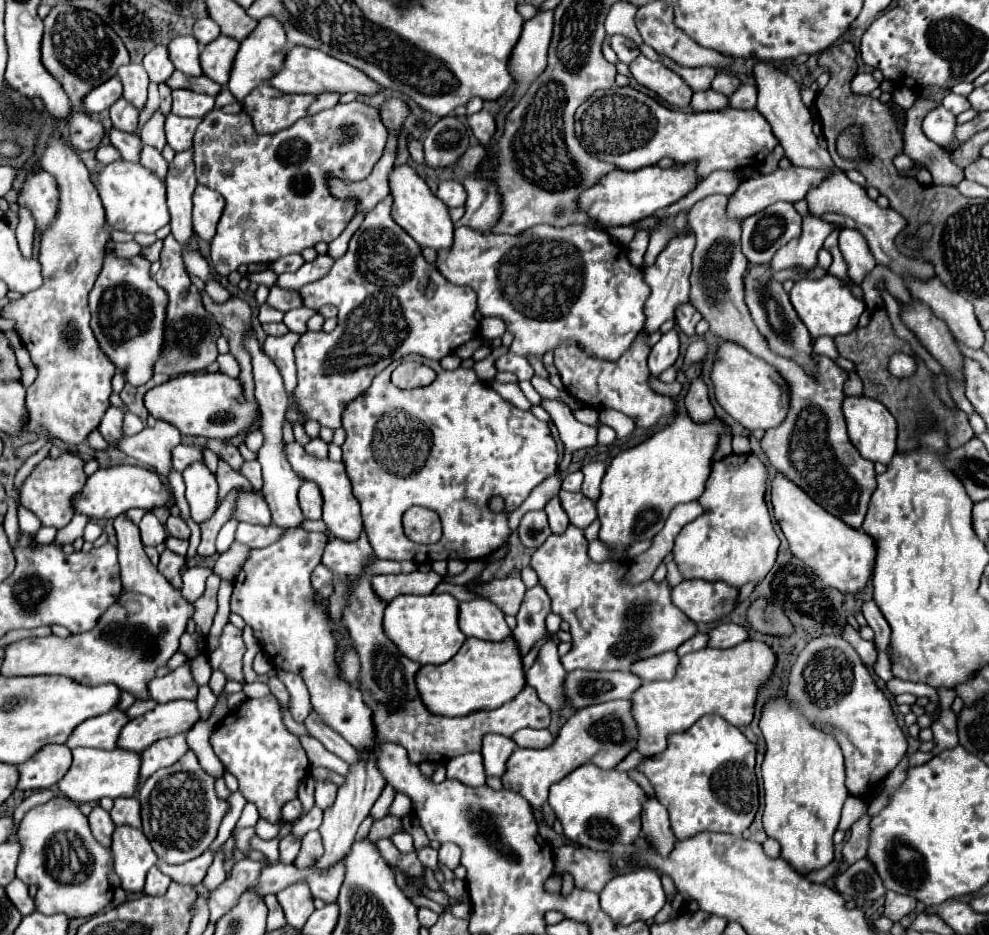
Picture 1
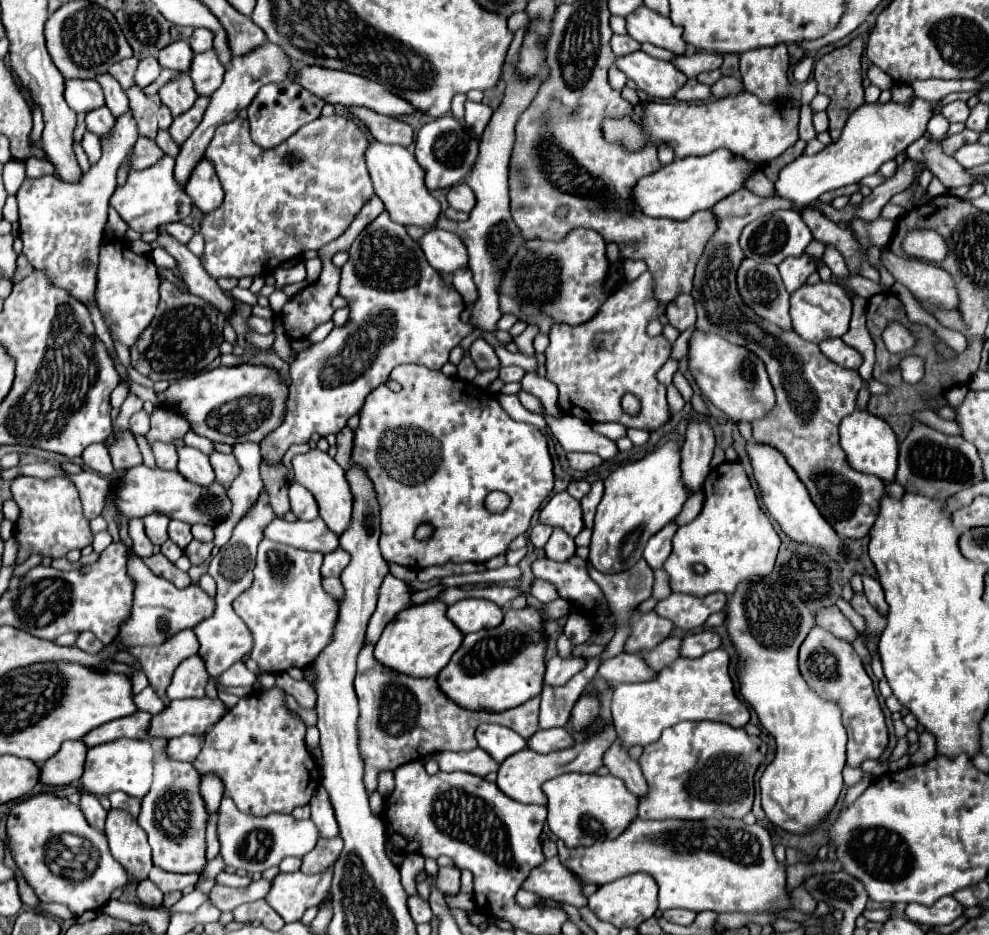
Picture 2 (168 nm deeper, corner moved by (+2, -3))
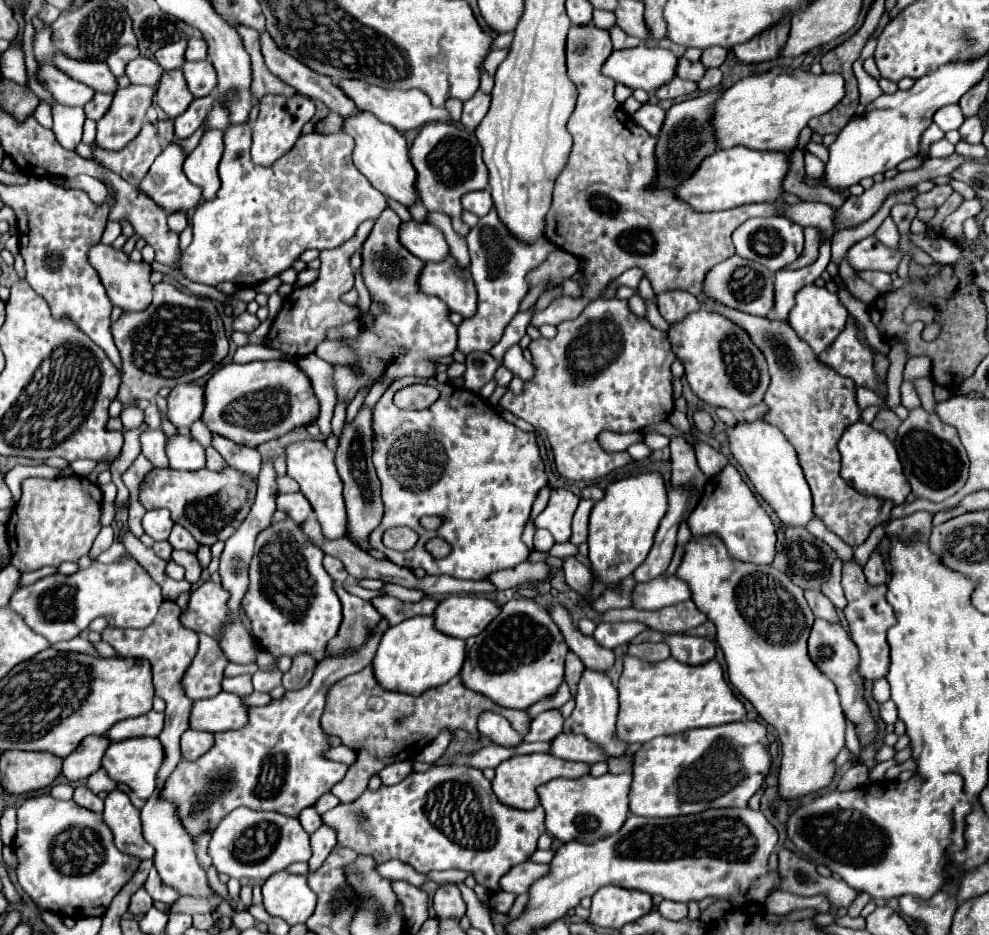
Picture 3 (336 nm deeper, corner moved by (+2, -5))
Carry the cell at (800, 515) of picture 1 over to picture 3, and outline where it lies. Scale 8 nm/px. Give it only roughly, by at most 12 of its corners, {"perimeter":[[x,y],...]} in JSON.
{"perimeter":[[765,421],[727,431],[755,491],[789,527],[813,499],[795,449]]}

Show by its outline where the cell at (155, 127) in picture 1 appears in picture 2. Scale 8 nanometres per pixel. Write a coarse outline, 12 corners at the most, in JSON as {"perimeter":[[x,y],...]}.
{"perimeter":[[137,87],[125,89],[139,135],[155,137],[157,105]]}

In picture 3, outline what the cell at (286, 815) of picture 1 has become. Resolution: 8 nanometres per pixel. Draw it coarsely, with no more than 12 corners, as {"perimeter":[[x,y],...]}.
{"perimeter":[[305,807],[297,819],[307,833],[321,825],[313,807]]}

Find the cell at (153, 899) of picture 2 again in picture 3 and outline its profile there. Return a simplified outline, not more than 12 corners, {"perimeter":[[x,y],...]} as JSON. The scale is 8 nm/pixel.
{"perimeter":[[141,887],[131,897],[129,913],[139,917],[153,907],[153,897]]}

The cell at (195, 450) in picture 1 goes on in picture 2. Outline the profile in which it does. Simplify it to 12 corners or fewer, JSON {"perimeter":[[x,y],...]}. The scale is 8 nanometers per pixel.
{"perimeter":[[155,441],[153,457],[159,469],[177,469],[173,443]]}

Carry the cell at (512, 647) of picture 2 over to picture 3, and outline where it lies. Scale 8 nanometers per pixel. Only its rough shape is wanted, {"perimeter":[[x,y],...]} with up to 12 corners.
{"perimeter":[[511,599],[467,639],[461,681],[527,709],[563,679],[549,611]]}

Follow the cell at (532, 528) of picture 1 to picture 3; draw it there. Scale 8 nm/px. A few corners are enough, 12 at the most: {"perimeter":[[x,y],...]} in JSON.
{"perimeter":[[535,531],[535,549],[549,551],[553,541],[549,531]]}

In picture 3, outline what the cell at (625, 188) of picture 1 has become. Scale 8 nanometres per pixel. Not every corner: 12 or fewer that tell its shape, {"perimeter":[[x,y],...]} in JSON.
{"perimeter":[[721,149],[675,187],[695,211],[775,203],[785,153]]}

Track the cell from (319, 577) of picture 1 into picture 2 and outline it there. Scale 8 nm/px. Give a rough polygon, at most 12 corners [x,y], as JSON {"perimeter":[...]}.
{"perimeter":[[337,577],[323,579],[323,589],[343,601],[345,589]]}

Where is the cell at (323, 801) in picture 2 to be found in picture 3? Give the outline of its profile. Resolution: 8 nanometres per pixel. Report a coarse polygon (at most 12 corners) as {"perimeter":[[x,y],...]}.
{"perimeter":[[323,823],[311,835],[309,871],[321,867],[337,845],[335,831]]}

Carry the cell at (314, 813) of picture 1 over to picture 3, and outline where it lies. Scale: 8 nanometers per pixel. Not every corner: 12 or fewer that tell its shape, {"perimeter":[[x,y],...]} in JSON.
{"perimeter":[[239,807],[213,831],[219,873],[265,881],[311,845],[299,819]]}

